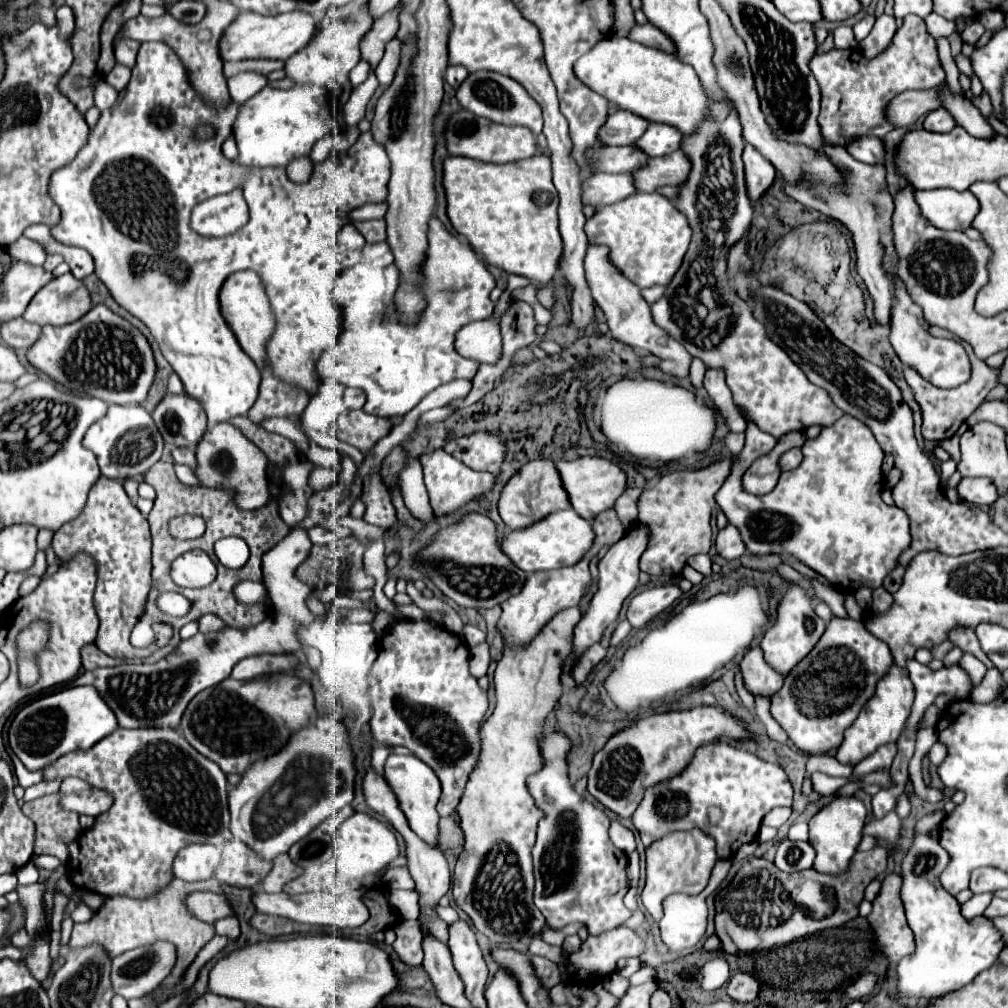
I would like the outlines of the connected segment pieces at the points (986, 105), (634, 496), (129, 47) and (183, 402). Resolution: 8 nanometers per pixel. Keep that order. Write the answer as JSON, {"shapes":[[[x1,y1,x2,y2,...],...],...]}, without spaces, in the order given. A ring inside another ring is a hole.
{"shapes":[[[983,92,979,98,973,98,973,104,975,104,975,106,981,110,981,114,983,114,985,118,989,118,989,116,991,116,993,106,991,106,991,100,989,100,987,92]],[[625,488,621,500,615,502,615,512,617,512,621,524,625,526,625,530,637,522,637,500,639,500,641,492,643,492,643,488]],[[119,40,119,44,115,46,115,60,133,68,139,46,141,46,141,42,137,42,137,40]],[[167,392,153,410,153,420,165,438,165,444,195,448,207,430,203,406,187,392]]]}

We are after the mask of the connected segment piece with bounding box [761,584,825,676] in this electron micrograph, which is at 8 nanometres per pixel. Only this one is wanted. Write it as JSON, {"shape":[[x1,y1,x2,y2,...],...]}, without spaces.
{"shape":[[791,584,785,598,779,602,777,608,777,620,773,626,767,628,763,640,761,640,761,648,765,652,765,660,779,672,779,674,787,674,799,660,803,660,807,656,807,652,811,652,811,648,817,644,817,640,821,638,821,634,825,632,825,622,815,614,811,598,805,594,807,590]]}

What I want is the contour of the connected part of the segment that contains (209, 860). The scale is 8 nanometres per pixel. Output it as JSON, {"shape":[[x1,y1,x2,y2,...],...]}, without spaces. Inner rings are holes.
{"shape":[[191,844,183,848,173,864,175,878,185,882,197,882,213,878,213,870,219,864,221,850,211,844]]}

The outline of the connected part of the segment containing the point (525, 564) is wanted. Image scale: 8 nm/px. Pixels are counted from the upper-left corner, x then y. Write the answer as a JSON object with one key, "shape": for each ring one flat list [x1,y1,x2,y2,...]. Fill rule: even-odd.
{"shape":[[569,508,563,512,553,512,551,516,545,516,543,520,527,528,507,532,501,542,501,550,519,570,531,574,539,570,555,570,577,564,587,554,591,544,593,544,591,524,579,518,579,514]]}

